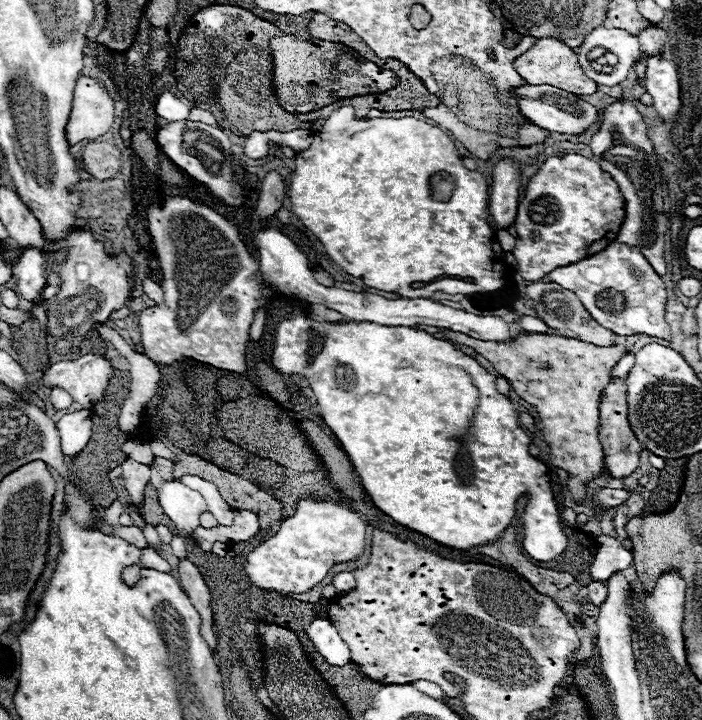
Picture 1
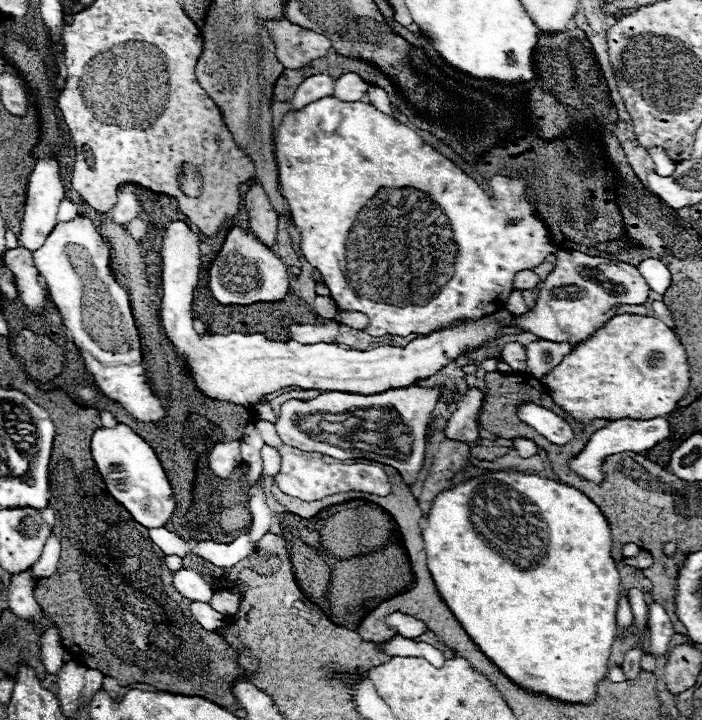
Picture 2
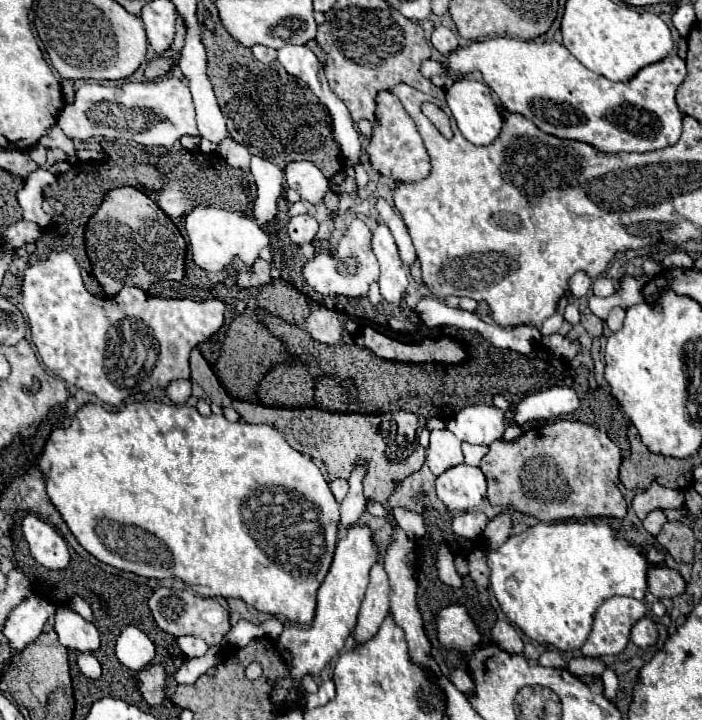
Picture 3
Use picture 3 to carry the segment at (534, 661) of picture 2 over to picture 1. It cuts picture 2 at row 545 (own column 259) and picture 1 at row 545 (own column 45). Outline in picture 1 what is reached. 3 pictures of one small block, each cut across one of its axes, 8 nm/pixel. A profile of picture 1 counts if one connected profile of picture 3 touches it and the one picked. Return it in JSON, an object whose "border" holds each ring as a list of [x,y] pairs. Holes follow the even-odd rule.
{"border":[[[302,314],[280,320],[275,337],[273,367],[282,374],[302,374],[310,382],[320,416],[352,460],[364,490],[382,512],[402,526],[450,548],[494,542],[516,518],[516,498],[524,496],[524,476],[550,472],[528,452],[530,436],[520,428],[512,402],[496,390],[496,376],[448,340],[414,326],[316,322]],[[308,334],[316,334],[318,340],[310,356],[304,354]],[[494,498],[500,498],[496,500],[498,512],[490,514]]]}

